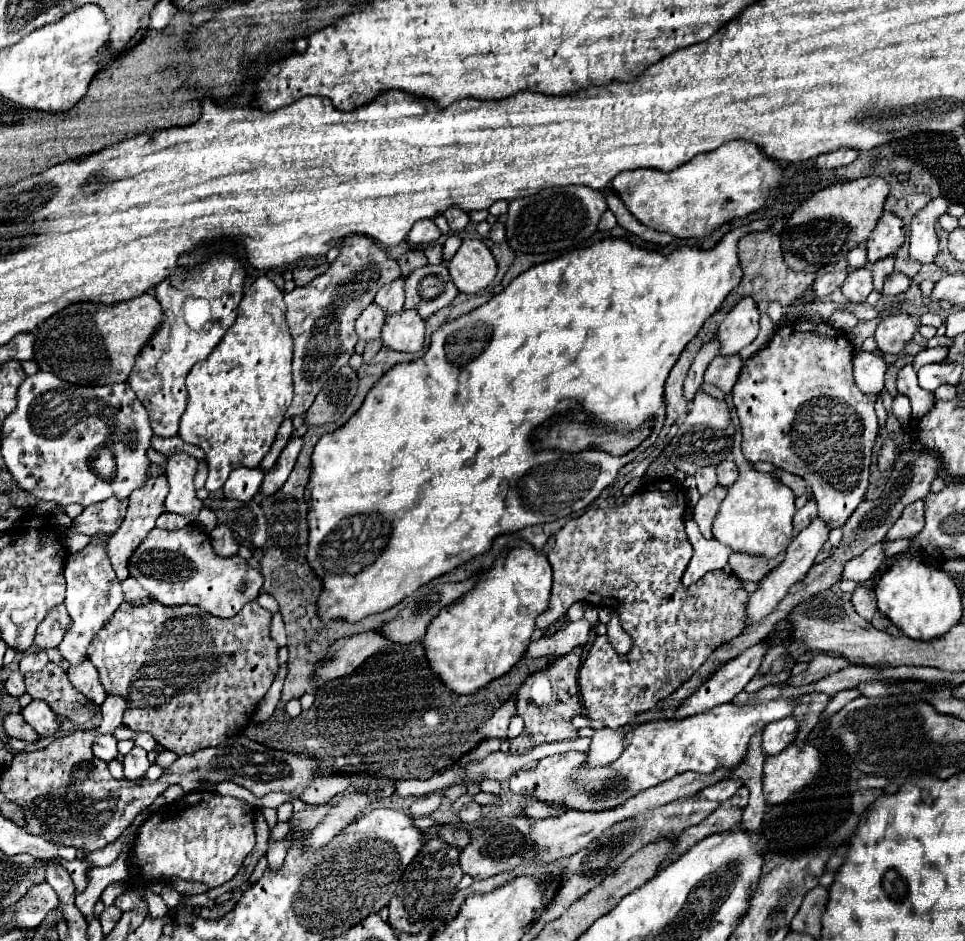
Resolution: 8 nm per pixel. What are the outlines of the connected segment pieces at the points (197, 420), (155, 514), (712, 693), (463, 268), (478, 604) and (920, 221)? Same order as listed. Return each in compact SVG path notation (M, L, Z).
M258 277L240 301L236 323L210 357L188 373L188 407L180 419L178 435L206 453L208 491L220 489L234 467L254 469L260 465L290 401L292 335L286 323L286 305L282 291L268 277Z
M152 477L148 479L148 485L144 489L136 489L130 499L128 499L128 511L126 511L126 519L124 519L124 525L120 525L118 533L114 533L108 543L106 543L106 549L108 549L108 557L110 557L110 563L116 571L116 577L120 581L124 581L130 573L128 573L128 559L132 557L132 553L138 549L138 545L146 539L148 531L152 531L152 527L156 525L156 519L164 513L164 499L168 495L168 483L164 477Z
M762 641L740 653L736 659L728 661L690 699L686 699L686 703L676 711L674 719L684 719L708 711L716 705L730 703L740 691L744 691L746 683L756 675L766 651L766 641Z
M466 239L446 267L460 293L482 291L494 279L498 269L490 249L480 239Z
M516 541L500 551L494 565L476 579L476 585L452 605L440 609L428 625L426 657L444 685L454 693L468 695L508 673L522 659L536 617L550 603L550 587L550 563L528 541Z
M944 197L932 199L924 209L920 209L910 225L910 257L920 263L934 263L938 253L938 237L934 223L946 213L948 201Z

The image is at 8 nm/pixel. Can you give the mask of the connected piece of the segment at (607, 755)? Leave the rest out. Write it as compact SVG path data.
M632 723L632 725L626 725L626 727L618 727L618 729L604 729L604 727L596 729L596 733L592 735L592 743L590 743L588 765L600 767L600 765L608 765L616 757L620 757L624 733L628 733L636 727L638 725Z

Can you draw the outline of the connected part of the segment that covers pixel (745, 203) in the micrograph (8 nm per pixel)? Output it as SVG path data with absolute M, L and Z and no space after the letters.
M730 141L712 153L696 155L674 171L622 171L612 179L612 189L642 225L678 239L702 239L722 223L758 211L776 181L780 181L780 165L776 161L764 161L756 147L746 141Z

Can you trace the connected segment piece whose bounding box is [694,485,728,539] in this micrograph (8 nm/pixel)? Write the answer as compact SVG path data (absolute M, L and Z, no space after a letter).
M718 485L718 487L712 489L710 493L702 495L700 501L698 501L696 507L694 507L694 521L698 523L698 529L700 529L700 533L702 533L706 539L712 537L712 521L714 521L714 517L716 517L716 513L718 513L720 501L726 497L726 493L728 493L728 489Z

